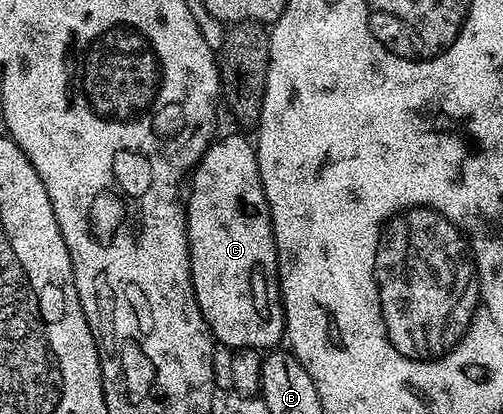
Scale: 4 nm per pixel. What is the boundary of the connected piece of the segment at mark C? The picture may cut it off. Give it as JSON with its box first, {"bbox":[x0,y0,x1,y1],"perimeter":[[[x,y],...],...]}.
{"bbox":[185,136,285,350],"perimeter":[[[243,136],[216,139],[189,176],[191,193],[185,196],[187,241],[191,255],[191,281],[212,336],[222,347],[263,348],[271,350],[285,336],[283,323],[283,295],[279,293],[279,259],[275,249],[275,235],[271,229],[271,215],[261,186],[255,144]]]}

